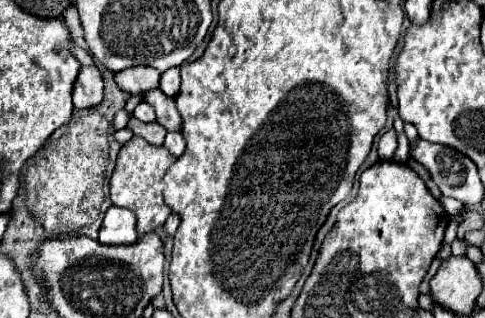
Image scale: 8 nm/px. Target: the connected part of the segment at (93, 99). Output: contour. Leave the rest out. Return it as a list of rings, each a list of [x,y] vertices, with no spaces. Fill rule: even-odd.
[[[81,66],[81,74],[75,80],[73,88],[73,104],[75,108],[93,108],[103,100],[103,78],[95,66]]]

